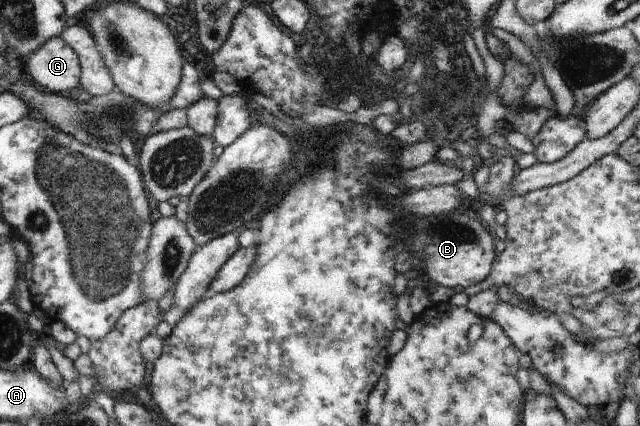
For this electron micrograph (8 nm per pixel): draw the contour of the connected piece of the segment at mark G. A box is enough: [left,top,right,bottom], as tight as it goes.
[26,36,82,94]

